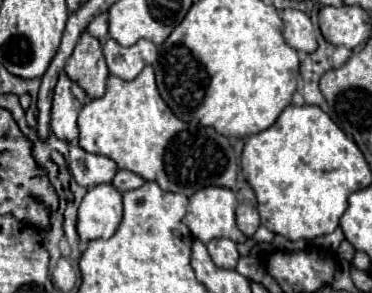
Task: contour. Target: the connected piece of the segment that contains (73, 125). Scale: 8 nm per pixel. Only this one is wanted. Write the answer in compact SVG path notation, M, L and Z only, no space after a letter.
M65 72L59 74L59 82L55 86L53 108L51 108L51 132L65 142L77 140L77 116L87 102L85 90L67 78Z

